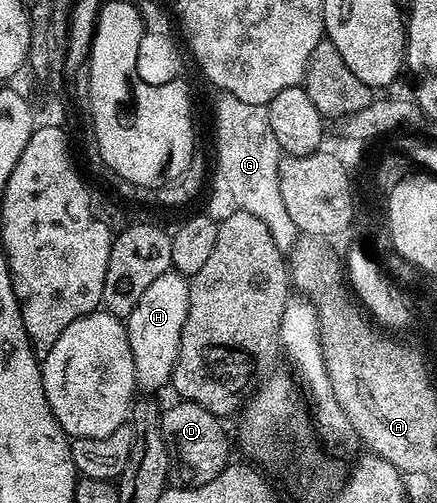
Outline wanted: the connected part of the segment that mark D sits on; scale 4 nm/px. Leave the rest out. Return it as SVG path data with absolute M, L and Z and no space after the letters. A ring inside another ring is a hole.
M177 399L174 402L161 414L162 437L169 453L168 480L177 487L211 483L231 461L229 437L221 426L224 425L222 418L190 401Z

